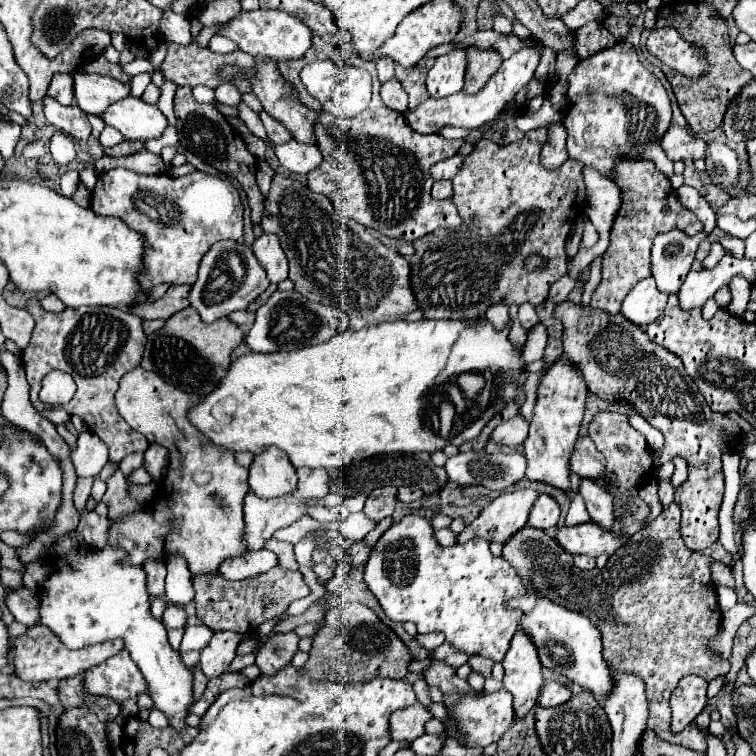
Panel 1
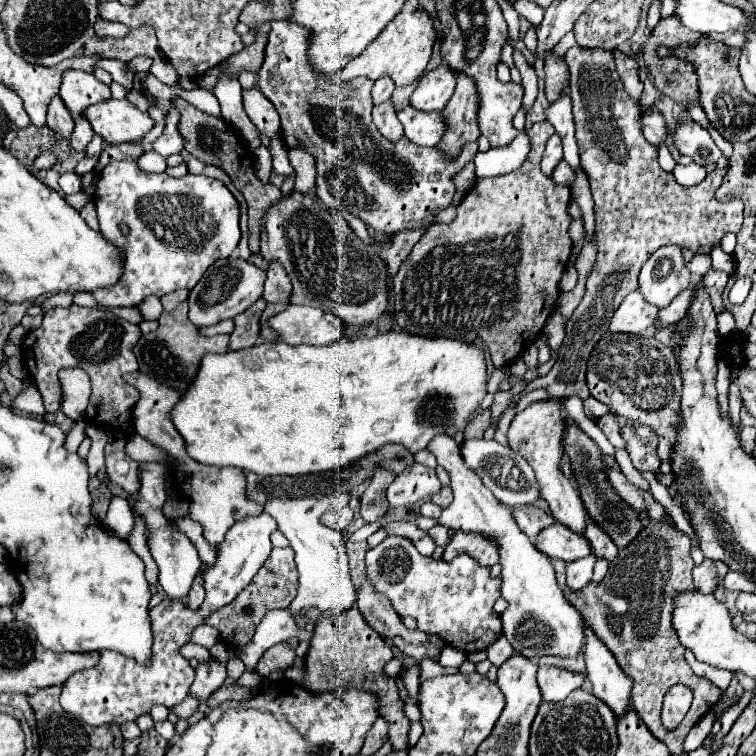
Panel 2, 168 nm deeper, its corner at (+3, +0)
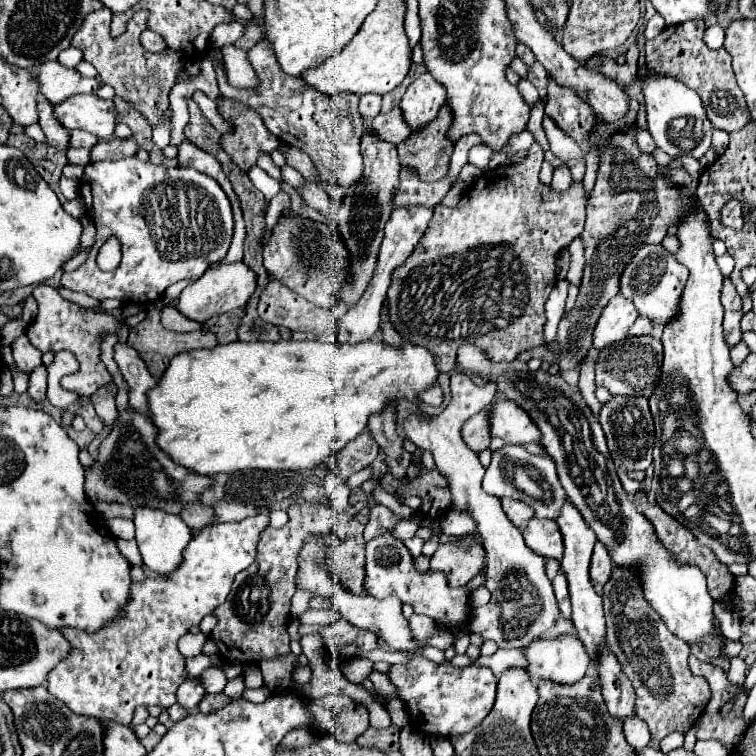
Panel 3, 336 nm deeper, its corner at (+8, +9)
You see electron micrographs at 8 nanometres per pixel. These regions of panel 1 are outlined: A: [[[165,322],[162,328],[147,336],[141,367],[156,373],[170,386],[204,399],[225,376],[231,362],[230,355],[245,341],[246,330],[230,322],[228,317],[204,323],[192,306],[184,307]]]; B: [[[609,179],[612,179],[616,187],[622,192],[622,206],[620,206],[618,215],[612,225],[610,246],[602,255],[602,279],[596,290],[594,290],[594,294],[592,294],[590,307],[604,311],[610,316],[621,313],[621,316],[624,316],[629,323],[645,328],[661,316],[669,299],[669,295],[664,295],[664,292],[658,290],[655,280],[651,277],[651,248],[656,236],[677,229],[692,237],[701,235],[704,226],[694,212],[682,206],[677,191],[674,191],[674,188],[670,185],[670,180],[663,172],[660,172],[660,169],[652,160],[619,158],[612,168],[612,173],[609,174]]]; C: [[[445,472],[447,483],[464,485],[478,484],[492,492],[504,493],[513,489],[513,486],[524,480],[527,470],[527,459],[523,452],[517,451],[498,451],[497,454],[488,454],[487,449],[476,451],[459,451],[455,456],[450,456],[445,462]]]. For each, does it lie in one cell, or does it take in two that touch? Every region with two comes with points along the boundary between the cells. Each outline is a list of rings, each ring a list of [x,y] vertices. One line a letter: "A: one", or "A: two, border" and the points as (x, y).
A: one
B: two, border (650, 277), (641, 279), (627, 293), (621, 302), (620, 312)
C: one

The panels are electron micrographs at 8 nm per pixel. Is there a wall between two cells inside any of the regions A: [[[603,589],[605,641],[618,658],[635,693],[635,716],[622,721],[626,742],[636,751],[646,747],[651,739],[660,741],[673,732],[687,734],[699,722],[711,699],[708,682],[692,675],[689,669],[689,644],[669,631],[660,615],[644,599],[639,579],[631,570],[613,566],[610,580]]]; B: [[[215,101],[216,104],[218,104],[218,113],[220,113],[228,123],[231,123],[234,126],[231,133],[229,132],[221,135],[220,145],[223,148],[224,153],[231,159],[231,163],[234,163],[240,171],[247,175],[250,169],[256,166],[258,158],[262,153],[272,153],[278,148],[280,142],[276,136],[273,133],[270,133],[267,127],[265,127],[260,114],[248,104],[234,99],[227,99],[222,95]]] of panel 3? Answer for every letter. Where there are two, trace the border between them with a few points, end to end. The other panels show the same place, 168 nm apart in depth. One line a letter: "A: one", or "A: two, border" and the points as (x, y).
A: two, border (635, 716), (639, 716), (644, 721), (651, 734), (651, 738)
B: one

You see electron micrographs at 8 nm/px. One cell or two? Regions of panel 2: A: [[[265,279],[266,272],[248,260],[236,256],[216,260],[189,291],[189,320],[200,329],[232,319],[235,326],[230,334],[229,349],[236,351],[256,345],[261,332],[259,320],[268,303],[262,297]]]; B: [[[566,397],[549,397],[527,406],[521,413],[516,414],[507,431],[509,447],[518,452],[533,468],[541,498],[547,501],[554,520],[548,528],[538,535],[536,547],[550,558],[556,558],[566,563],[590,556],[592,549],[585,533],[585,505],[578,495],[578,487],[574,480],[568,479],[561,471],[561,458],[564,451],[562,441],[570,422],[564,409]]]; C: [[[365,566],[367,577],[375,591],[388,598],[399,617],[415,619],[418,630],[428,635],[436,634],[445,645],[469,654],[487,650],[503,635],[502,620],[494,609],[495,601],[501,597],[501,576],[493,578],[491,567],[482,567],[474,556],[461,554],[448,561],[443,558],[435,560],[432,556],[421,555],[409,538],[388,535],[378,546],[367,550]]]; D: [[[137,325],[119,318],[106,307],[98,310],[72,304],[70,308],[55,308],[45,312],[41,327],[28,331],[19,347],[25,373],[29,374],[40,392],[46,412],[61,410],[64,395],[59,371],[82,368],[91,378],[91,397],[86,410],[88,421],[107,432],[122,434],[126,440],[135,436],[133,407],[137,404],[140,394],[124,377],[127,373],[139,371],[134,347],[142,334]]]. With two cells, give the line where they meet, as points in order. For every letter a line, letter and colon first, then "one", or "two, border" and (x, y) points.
A: two, border (262, 297), (259, 297), (251, 305), (231, 318)
B: two, border (555, 521), (569, 527), (583, 535)
C: one
D: one

